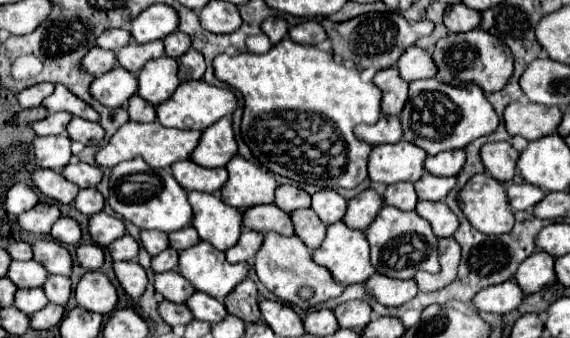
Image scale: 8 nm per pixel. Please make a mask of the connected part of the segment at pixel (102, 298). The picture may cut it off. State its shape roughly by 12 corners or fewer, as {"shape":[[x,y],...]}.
{"shape":[[98,270],[74,290],[78,306],[110,314],[118,302],[114,284]]}

